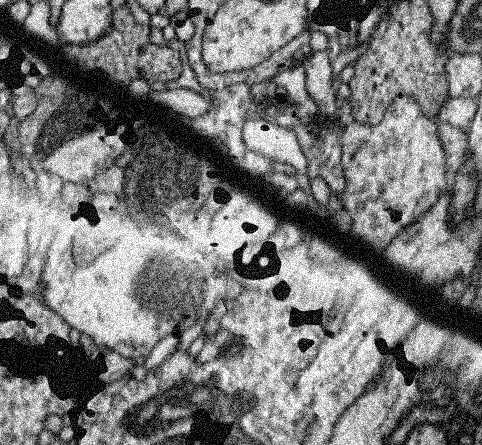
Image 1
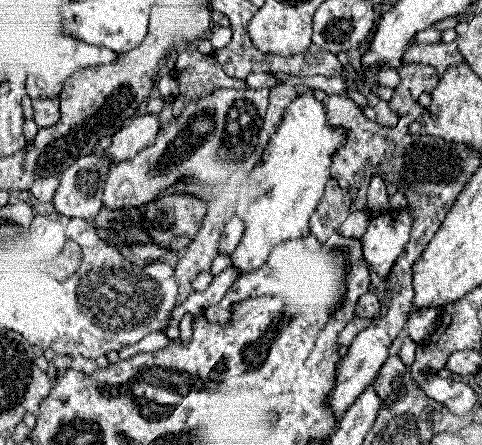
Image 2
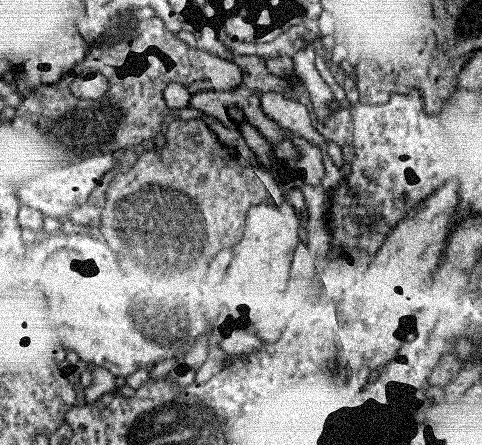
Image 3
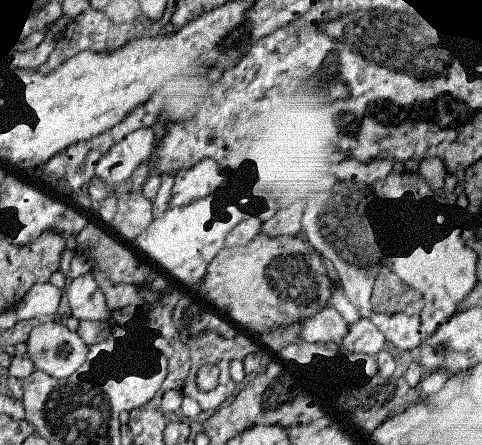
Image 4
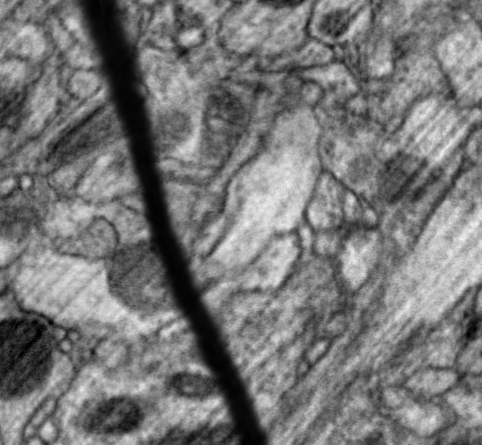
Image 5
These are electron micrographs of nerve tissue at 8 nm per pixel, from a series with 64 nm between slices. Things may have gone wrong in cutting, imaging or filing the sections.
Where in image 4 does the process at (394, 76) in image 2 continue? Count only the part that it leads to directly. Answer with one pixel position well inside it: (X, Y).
(43, 297)

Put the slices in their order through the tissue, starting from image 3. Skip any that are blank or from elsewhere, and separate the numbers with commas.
3, 1, 4, 5, 2

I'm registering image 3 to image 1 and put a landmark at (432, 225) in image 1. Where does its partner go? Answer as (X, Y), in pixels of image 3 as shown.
(453, 191)

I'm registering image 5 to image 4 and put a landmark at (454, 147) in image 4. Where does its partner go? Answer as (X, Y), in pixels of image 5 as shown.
(98, 386)

